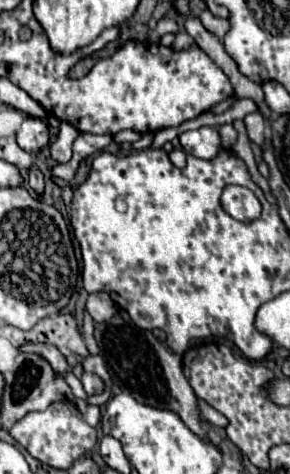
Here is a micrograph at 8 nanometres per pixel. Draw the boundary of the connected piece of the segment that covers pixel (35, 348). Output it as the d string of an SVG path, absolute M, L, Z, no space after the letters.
M24 343L18 347L20 353L36 353L40 355L44 361L48 361L48 365L52 367L52 371L56 375L64 375L68 371L68 363L64 359L64 355L54 347L54 345L48 345L48 343Z

